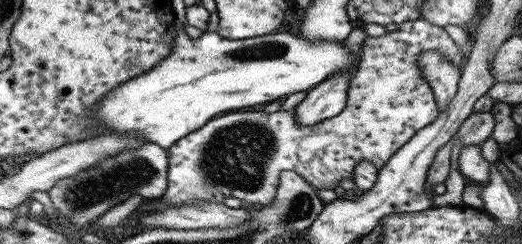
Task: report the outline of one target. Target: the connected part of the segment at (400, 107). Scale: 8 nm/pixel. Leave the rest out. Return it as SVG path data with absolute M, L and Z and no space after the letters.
M422 17L415 21L404 21L402 24L398 24L398 29L392 32L386 32L386 34L380 37L368 37L362 40L362 52L360 52L360 62L358 62L358 68L354 72L354 77L348 82L348 90L346 90L346 103L344 109L340 110L334 117L329 117L316 125L308 125L308 127L300 127L294 123L294 109L288 109L284 111L275 111L271 113L264 113L263 111L246 111L246 112L234 112L230 111L222 113L212 117L201 128L190 132L179 140L176 140L170 145L167 151L167 186L164 190L164 194L160 197L161 206L174 206L174 204L184 204L188 202L196 202L198 200L206 200L211 202L220 203L223 201L223 196L236 197L236 199L242 199L248 203L258 203L258 205L266 205L272 198L274 198L274 192L278 185L279 175L282 170L295 171L298 176L302 176L306 182L308 182L313 188L317 189L333 189L337 187L341 179L352 179L352 172L354 172L354 164L360 162L360 160L368 160L374 163L376 169L380 169L385 161L392 156L394 152L398 151L398 148L424 126L432 123L436 116L438 116L438 106L436 106L436 100L432 93L432 89L428 87L428 81L420 75L418 71L418 65L416 65L416 58L420 52L424 50L436 50L440 52L448 62L452 62L454 65L462 65L462 51L454 44L452 39L446 32L433 24L427 23Z

